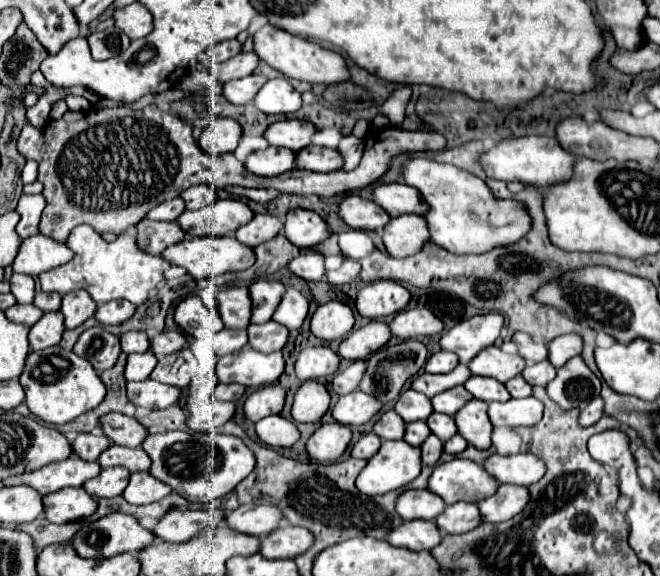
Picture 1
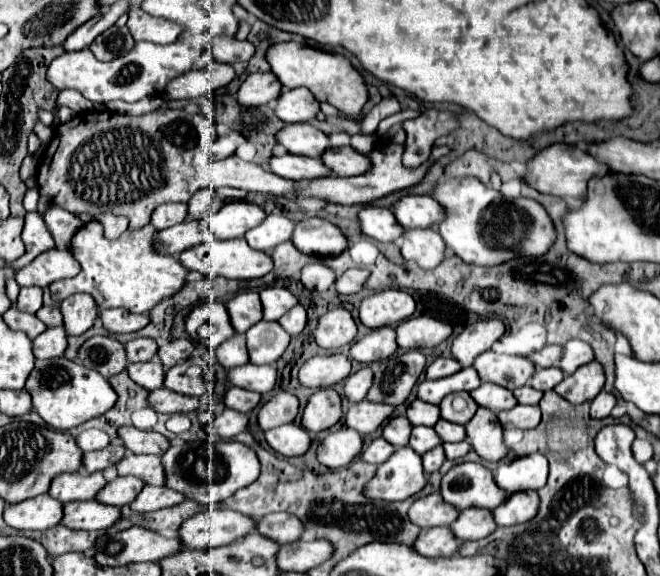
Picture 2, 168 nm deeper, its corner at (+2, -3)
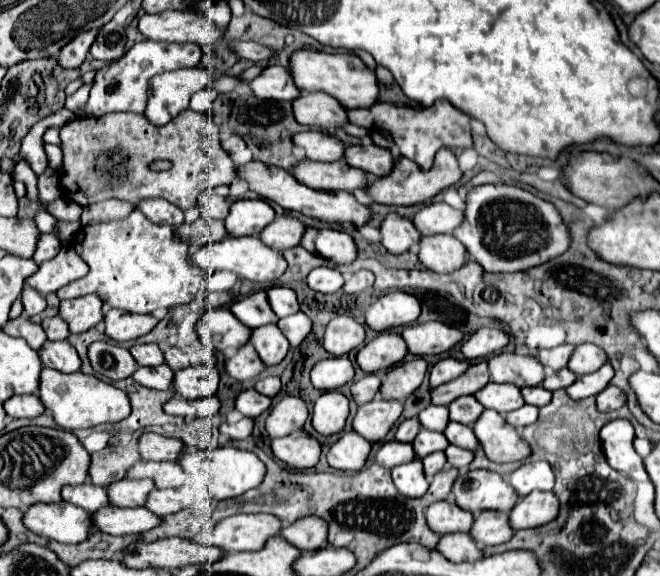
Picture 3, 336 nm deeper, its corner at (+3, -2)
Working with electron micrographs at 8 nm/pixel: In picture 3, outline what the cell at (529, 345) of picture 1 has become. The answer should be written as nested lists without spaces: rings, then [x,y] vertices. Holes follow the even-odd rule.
[[[562,344],[562,346],[550,348],[550,350],[540,350],[538,360],[540,360],[540,364],[544,364],[550,370],[560,370],[568,364],[572,350],[574,350],[572,344]]]

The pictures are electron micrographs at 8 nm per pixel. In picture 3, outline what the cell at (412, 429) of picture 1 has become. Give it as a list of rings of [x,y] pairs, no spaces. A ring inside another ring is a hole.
[[[422,428],[420,434],[416,436],[416,440],[412,442],[414,446],[414,452],[418,458],[424,458],[436,450],[446,450],[448,448],[448,440],[442,432],[432,432],[432,430],[426,430]]]

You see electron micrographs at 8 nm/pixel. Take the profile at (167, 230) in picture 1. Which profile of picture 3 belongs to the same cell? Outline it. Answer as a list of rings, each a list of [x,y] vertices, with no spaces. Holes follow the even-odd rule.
[[[198,218],[192,224],[182,224],[176,228],[176,238],[188,242],[190,246],[206,246],[208,242],[218,242],[226,236],[222,220]]]

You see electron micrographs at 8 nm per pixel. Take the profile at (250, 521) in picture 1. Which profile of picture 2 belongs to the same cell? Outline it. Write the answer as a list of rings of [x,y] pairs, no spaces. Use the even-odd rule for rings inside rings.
[[[269,513],[261,521],[257,521],[257,531],[265,537],[271,537],[279,545],[287,545],[299,541],[305,527],[291,513]]]

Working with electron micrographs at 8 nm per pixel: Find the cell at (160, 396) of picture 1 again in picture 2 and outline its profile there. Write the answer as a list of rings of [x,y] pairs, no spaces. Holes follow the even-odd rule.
[[[161,387],[157,391],[151,391],[149,405],[157,413],[167,413],[167,415],[191,413],[191,411],[199,409],[199,399],[197,397],[189,397],[189,395],[181,395],[181,393],[173,393],[173,391]]]

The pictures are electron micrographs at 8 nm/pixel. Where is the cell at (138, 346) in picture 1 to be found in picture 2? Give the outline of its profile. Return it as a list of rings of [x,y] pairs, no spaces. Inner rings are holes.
[[[133,339],[125,345],[125,349],[127,349],[127,359],[131,363],[143,363],[155,357],[157,343],[153,339]]]

